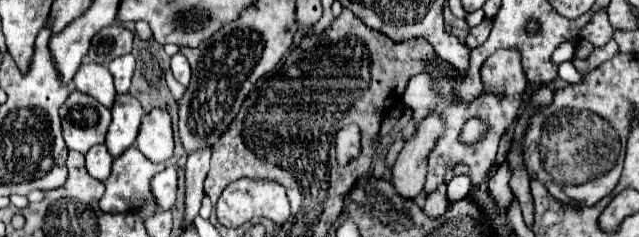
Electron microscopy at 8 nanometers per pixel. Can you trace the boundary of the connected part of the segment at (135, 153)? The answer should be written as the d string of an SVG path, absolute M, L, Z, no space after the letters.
M137 147L127 149L127 153L123 153L123 157L117 157L113 161L113 171L111 177L105 181L105 195L99 201L99 207L105 213L137 213L143 221L149 219L151 215L155 215L157 211L157 203L155 197L151 193L151 179L165 169L165 163L151 163Z

